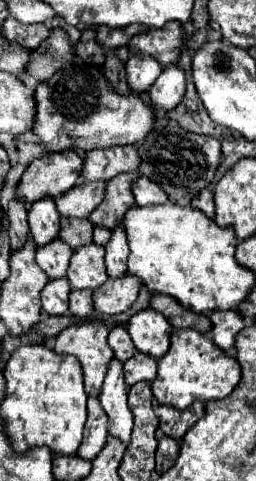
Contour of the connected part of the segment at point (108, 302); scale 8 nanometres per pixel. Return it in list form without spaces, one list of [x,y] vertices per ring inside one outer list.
[[[134,275],[122,279],[108,279],[94,291],[94,309],[100,315],[120,315],[132,307],[138,297],[142,281]]]

